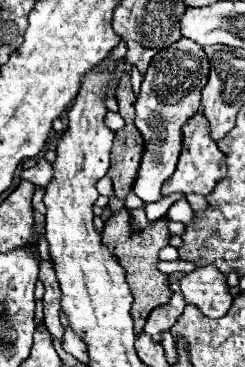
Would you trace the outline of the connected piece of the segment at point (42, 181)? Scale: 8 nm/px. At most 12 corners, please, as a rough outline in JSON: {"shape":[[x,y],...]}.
{"shape":[[38,159],[32,169],[22,171],[22,179],[46,187],[54,173],[52,163]]}

